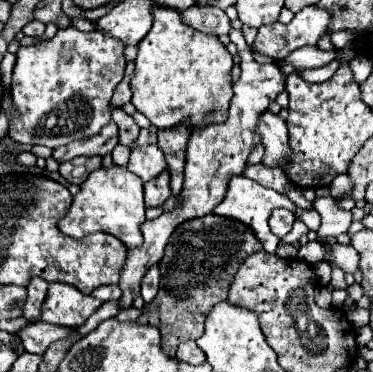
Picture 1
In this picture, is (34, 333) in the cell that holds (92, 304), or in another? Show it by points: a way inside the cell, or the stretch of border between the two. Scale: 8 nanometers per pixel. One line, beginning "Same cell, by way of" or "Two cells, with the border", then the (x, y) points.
Two cells, with the border (38, 321), (48, 322), (49, 324), (56, 324), (58, 327), (69, 327), (72, 329), (76, 329)

